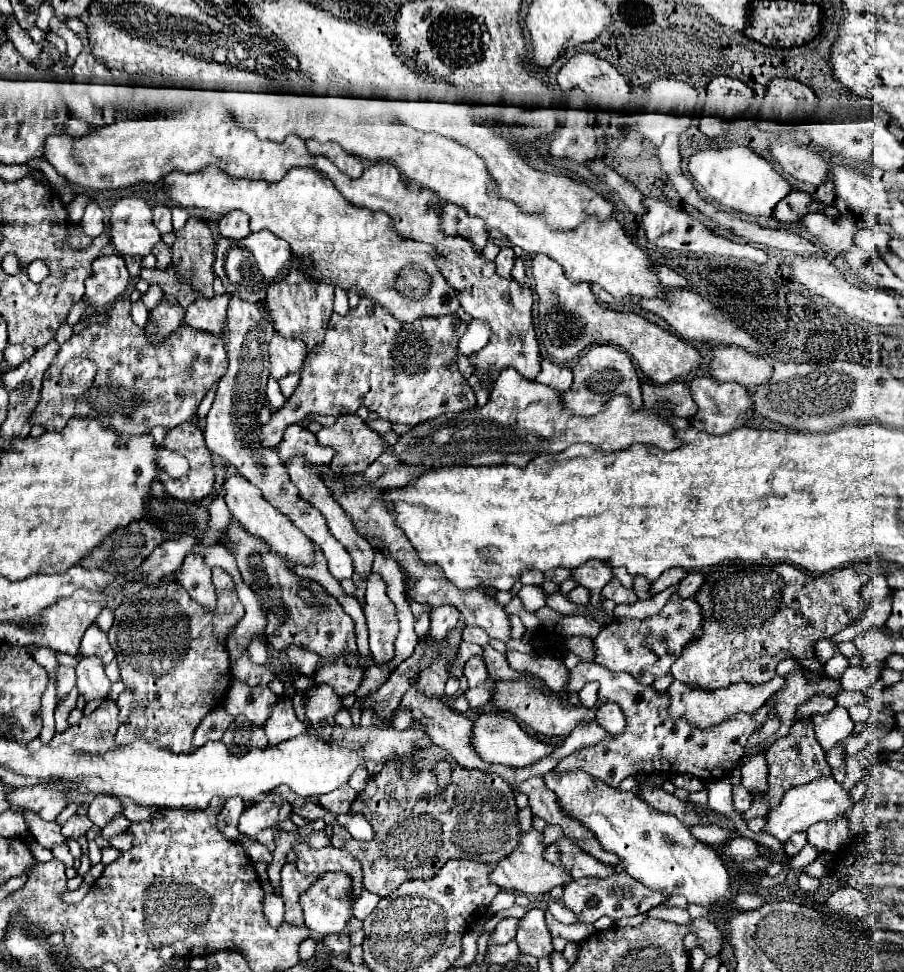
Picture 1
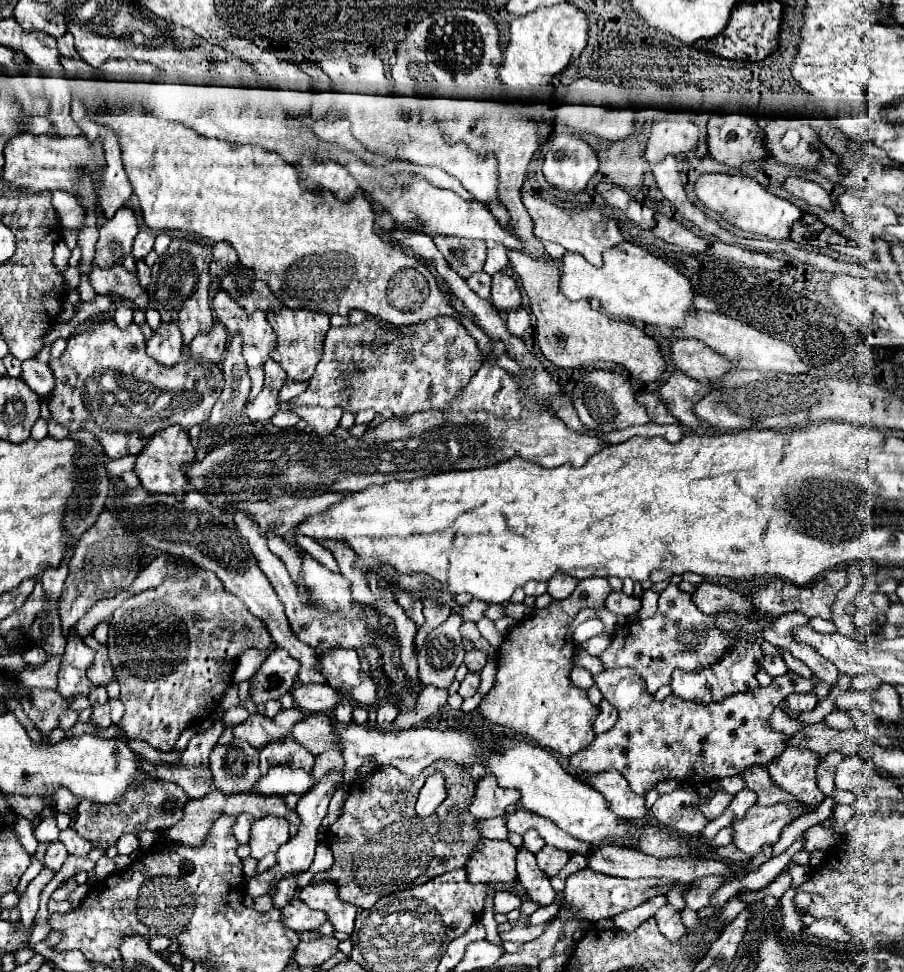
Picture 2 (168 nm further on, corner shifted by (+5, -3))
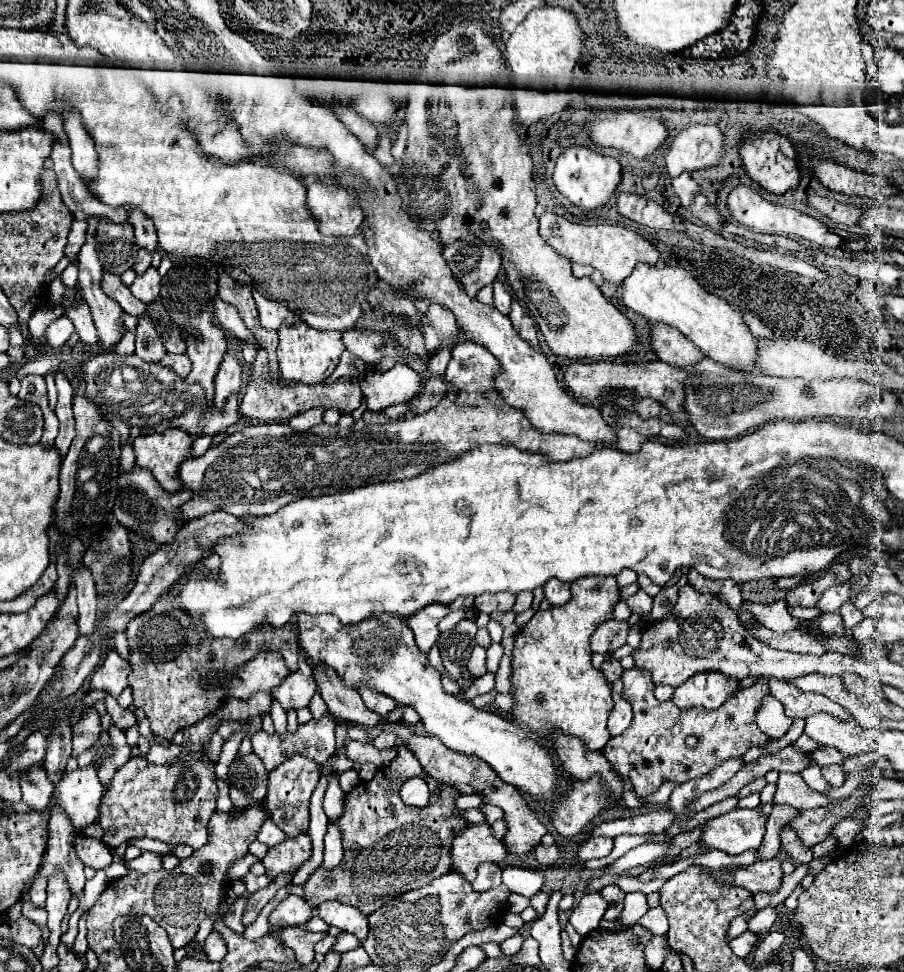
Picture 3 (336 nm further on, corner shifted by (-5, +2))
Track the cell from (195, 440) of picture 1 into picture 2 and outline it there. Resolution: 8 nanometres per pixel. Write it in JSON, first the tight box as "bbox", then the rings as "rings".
{"bbox":[135,425,195,497],"rings":[[[179,425],[167,427],[157,431],[151,441],[147,443],[147,447],[139,453],[137,461],[135,461],[135,475],[139,477],[141,485],[149,491],[149,493],[163,493],[163,495],[175,495],[175,497],[183,497],[185,489],[189,485],[187,477],[181,473],[181,465],[191,463],[195,459],[195,449],[191,445],[191,439],[187,435],[187,431],[183,431]]]}

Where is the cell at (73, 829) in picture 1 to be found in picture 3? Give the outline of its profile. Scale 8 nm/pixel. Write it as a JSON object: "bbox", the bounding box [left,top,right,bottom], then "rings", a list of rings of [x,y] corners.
{"bbox":[75,836,113,870],"rings":[[[77,836],[75,838],[75,852],[85,866],[91,866],[95,870],[109,866],[111,860],[113,860],[111,850],[101,840],[95,840],[95,838]]]}

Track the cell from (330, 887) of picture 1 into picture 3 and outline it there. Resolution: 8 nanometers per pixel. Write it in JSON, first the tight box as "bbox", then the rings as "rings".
{"bbox":[269,896,315,928],"rings":[[[287,896],[269,916],[269,924],[275,928],[285,928],[285,926],[305,926],[311,918],[315,916],[315,908],[307,904],[301,896]]]}

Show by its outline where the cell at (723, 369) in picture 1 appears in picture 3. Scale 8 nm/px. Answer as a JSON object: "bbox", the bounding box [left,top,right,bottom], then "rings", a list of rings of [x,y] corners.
{"bbox":[651,324,703,368],"rings":[[[653,324],[651,326],[651,340],[653,340],[653,352],[659,360],[675,366],[675,368],[691,368],[699,360],[703,360],[703,354],[687,336],[683,336],[677,328],[665,326],[665,324]]]}

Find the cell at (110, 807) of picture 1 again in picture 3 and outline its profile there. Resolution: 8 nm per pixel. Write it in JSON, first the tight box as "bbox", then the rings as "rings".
{"bbox":[99,692,271,848],"rings":[[[259,692],[255,696],[251,696],[249,700],[235,700],[229,698],[225,700],[225,706],[219,708],[219,712],[215,712],[215,716],[207,716],[205,720],[201,720],[199,724],[193,724],[189,728],[185,728],[187,732],[187,740],[185,740],[185,752],[181,754],[181,758],[177,762],[165,764],[165,766],[155,766],[145,762],[145,758],[137,756],[131,758],[123,768],[119,768],[111,780],[111,786],[103,792],[101,804],[99,804],[99,828],[103,830],[103,844],[107,844],[109,848],[117,848],[121,846],[125,840],[129,838],[155,838],[161,842],[171,842],[171,844],[189,844],[191,848],[201,848],[207,842],[207,820],[211,818],[211,814],[215,812],[215,798],[217,798],[217,786],[215,786],[215,768],[213,764],[201,754],[201,744],[209,740],[209,734],[215,732],[215,726],[219,720],[243,720],[243,718],[251,718],[263,712],[269,712],[271,706],[271,694],[267,692]]]}

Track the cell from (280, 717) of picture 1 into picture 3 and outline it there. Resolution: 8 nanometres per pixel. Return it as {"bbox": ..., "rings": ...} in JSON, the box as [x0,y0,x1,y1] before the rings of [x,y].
{"bbox":[267,756,319,836],"rings":[[[291,756],[287,762],[283,762],[279,768],[269,772],[269,788],[267,788],[267,810],[271,812],[273,822],[287,834],[297,836],[299,832],[307,830],[309,824],[309,798],[319,782],[319,764],[313,760],[307,760],[305,756]]]}

